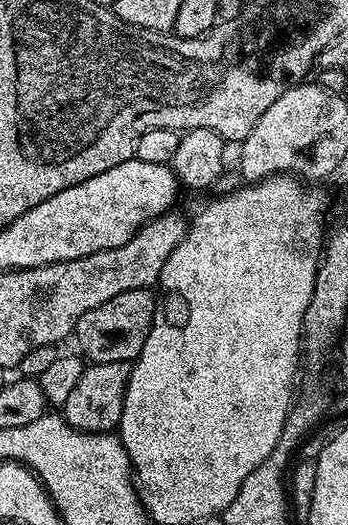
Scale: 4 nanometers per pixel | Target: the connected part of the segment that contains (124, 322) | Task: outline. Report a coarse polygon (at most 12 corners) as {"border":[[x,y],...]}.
{"border":[[147,288],[115,294],[77,320],[95,364],[136,360],[158,301]]}

